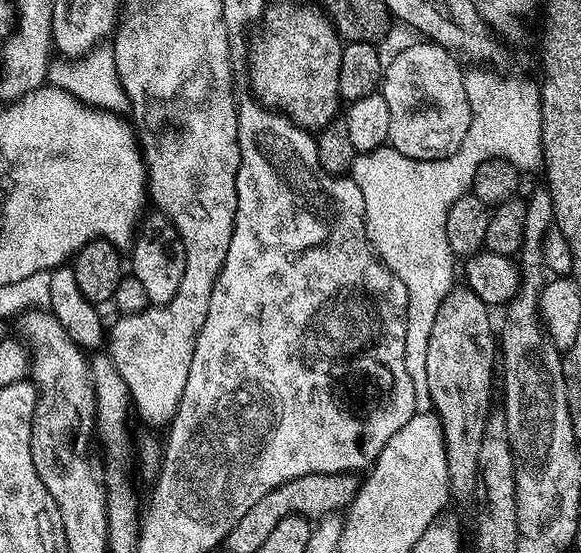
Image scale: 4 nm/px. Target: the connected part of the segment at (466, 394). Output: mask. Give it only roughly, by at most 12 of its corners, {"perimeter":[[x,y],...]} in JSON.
{"perimeter":[[466,285],[426,353],[451,498],[476,493],[498,335]]}

